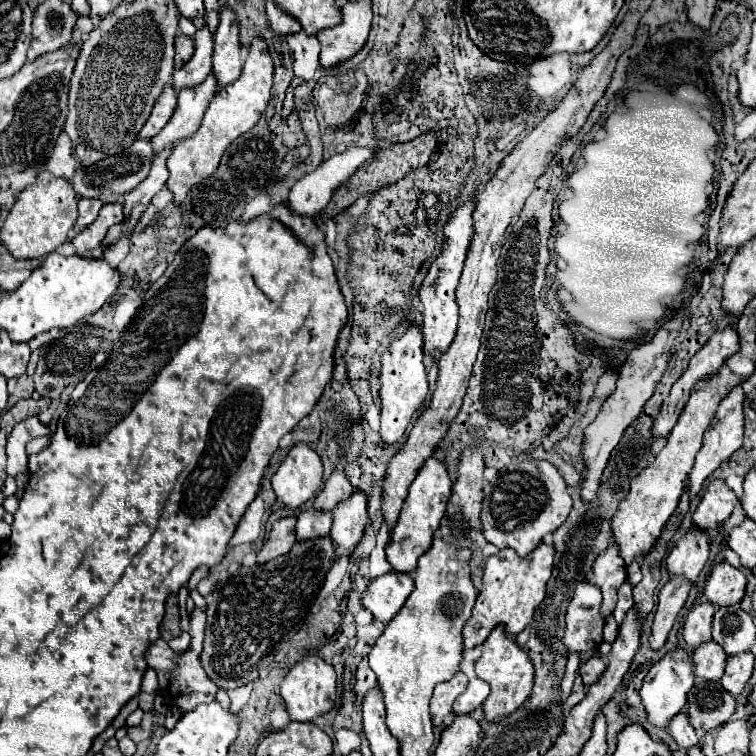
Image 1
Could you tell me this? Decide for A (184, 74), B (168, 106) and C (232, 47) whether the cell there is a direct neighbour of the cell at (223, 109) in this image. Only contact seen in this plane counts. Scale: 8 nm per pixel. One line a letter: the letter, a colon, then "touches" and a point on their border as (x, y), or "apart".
A: apart
B: apart
C: touches (233, 82)

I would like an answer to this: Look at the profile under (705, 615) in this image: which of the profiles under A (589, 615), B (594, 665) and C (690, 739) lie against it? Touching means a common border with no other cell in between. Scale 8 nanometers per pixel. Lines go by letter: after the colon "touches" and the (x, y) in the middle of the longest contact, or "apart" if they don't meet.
A: apart
B: apart
C: apart

